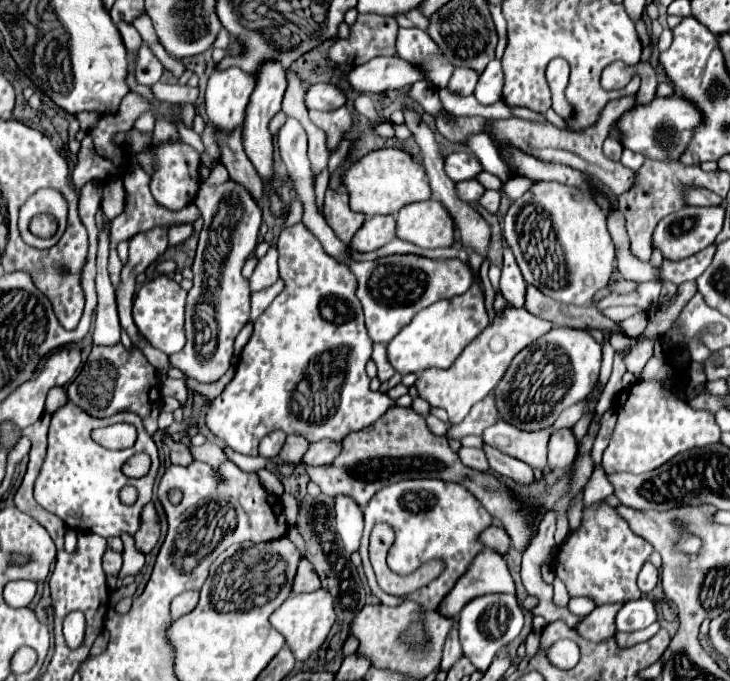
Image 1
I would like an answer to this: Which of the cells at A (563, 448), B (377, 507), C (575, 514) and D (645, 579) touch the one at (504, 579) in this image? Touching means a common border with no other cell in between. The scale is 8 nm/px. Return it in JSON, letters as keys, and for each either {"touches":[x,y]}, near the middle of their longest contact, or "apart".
{"A":"apart","B":{"touches":[459,578]},"C":"apart","D":"apart"}

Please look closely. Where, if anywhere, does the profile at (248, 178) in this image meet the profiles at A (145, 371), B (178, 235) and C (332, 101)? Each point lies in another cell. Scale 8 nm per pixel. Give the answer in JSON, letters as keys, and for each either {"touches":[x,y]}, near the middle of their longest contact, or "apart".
{"A":"apart","B":"apart","C":"apart"}

